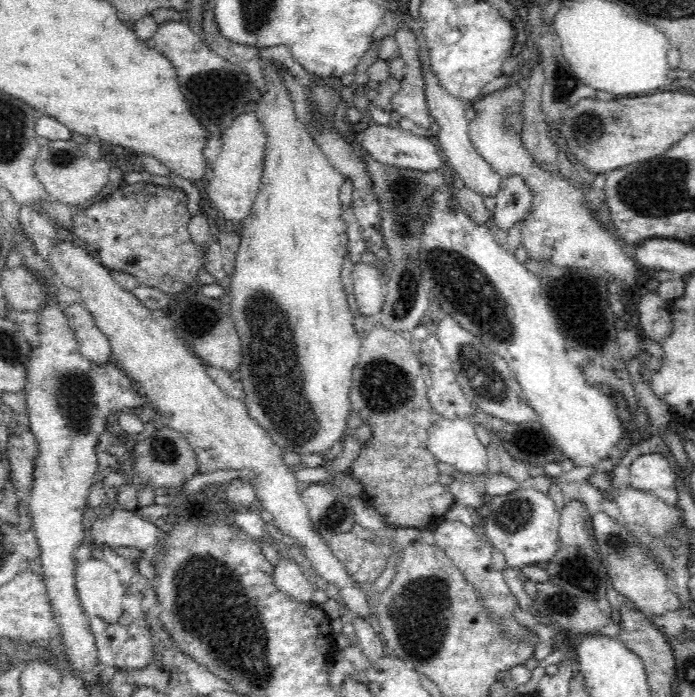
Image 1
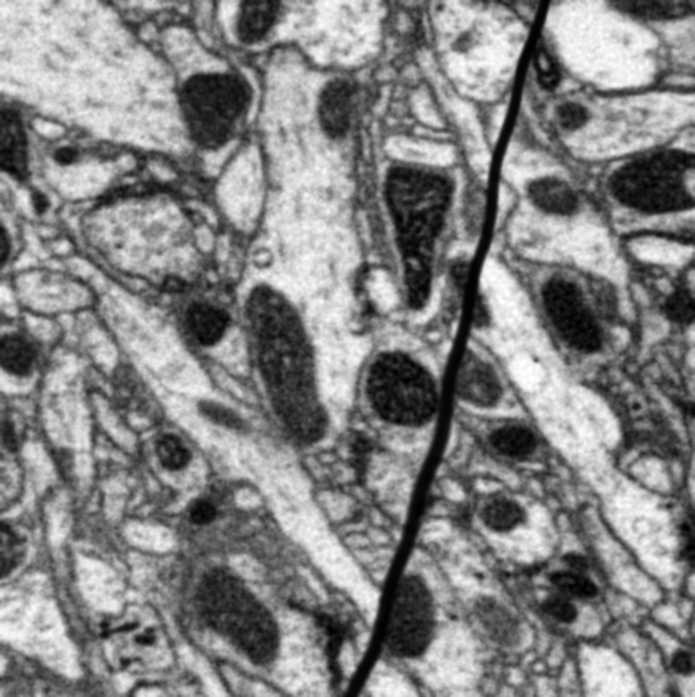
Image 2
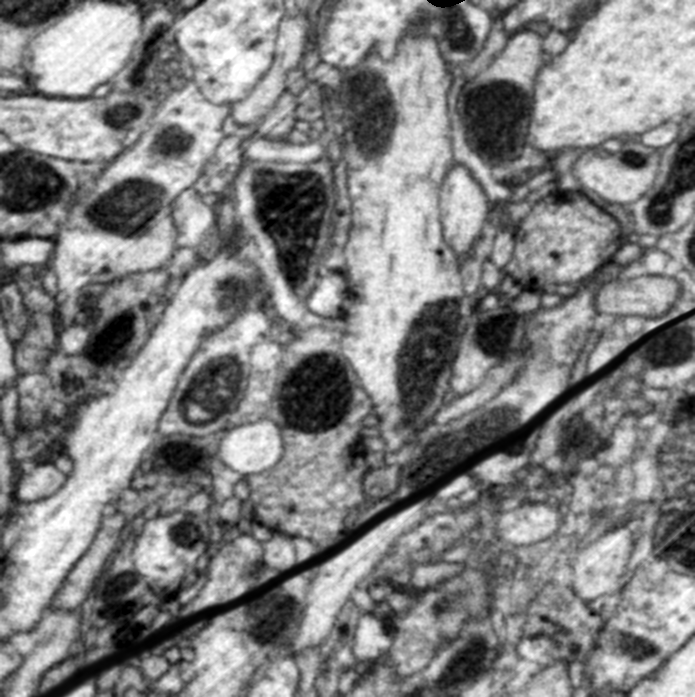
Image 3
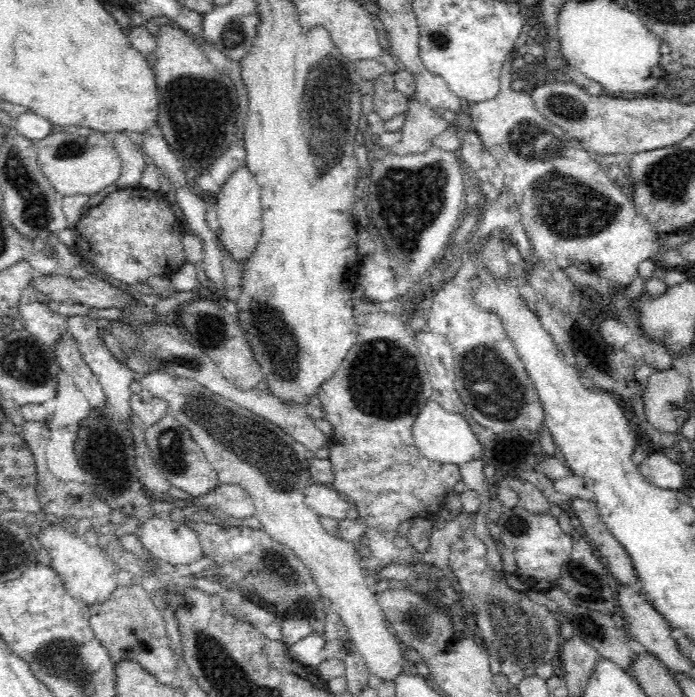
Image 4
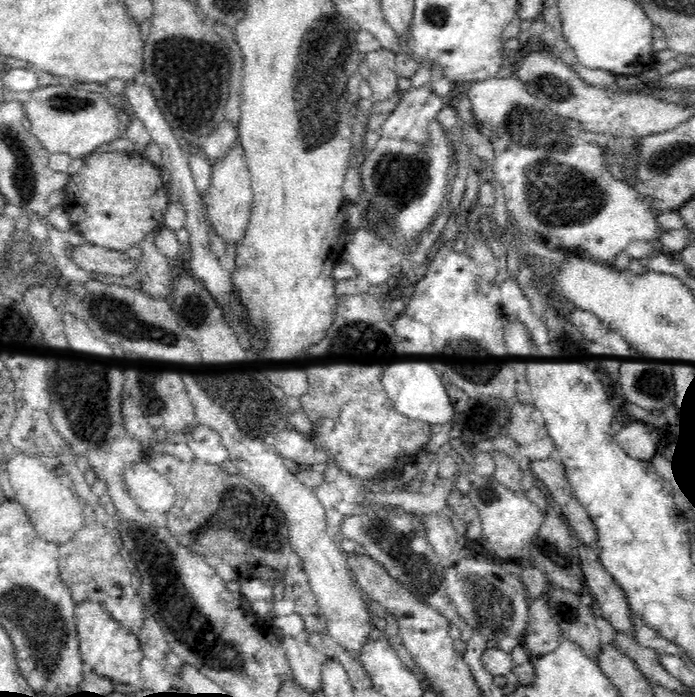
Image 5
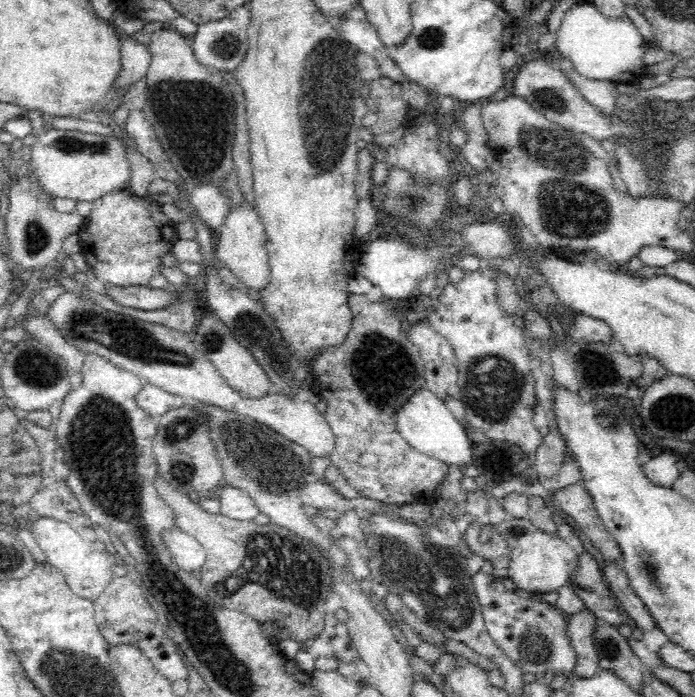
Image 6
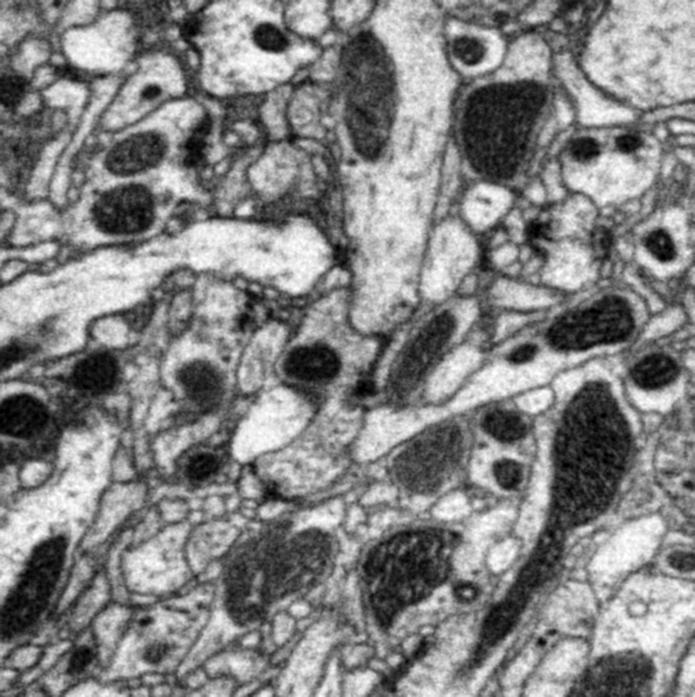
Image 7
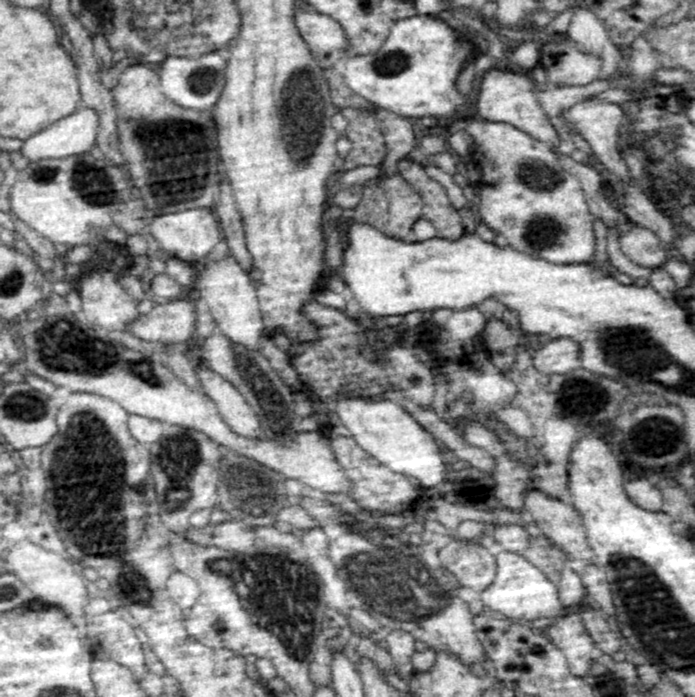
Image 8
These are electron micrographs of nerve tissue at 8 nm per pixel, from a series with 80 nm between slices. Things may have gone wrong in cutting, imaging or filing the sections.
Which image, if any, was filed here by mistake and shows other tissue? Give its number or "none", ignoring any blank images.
none

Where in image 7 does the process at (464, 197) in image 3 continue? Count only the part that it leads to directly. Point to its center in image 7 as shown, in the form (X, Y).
(451, 251)

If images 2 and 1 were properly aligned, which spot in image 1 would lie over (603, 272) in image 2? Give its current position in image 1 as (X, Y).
(614, 275)

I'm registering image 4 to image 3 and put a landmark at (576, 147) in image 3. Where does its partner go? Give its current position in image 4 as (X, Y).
(123, 139)

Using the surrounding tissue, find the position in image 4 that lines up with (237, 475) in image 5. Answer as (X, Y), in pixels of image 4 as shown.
(266, 529)

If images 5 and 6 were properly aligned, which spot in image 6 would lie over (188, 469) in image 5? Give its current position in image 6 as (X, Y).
(216, 526)

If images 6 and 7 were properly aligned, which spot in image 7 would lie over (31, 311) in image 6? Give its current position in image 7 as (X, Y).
(663, 311)

